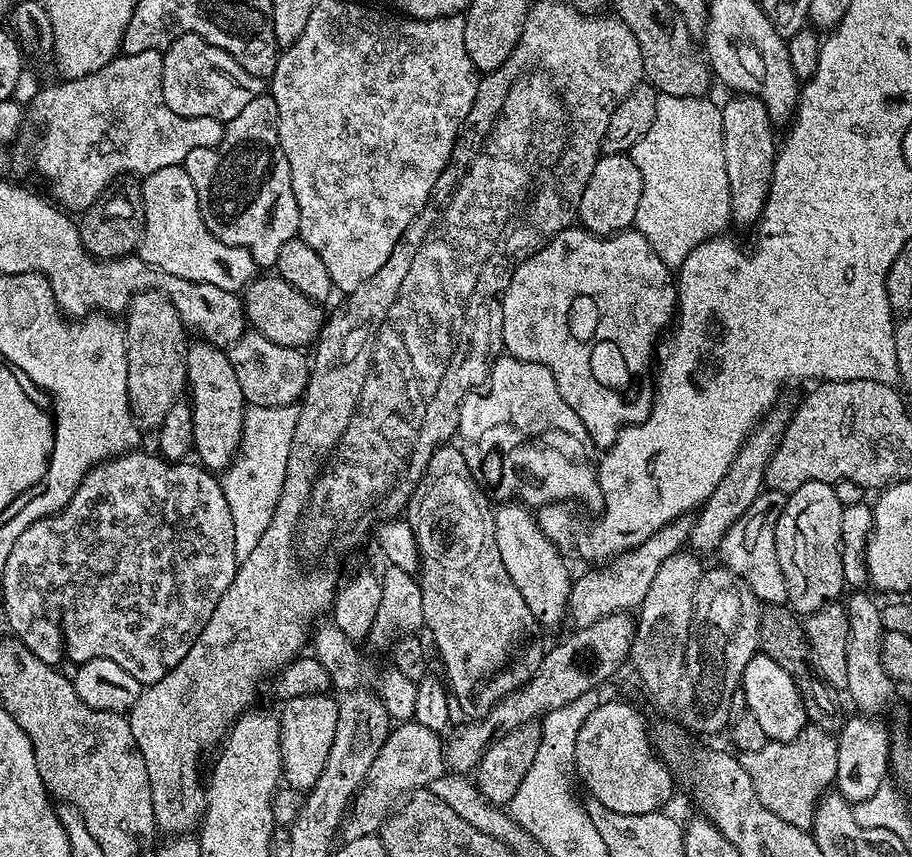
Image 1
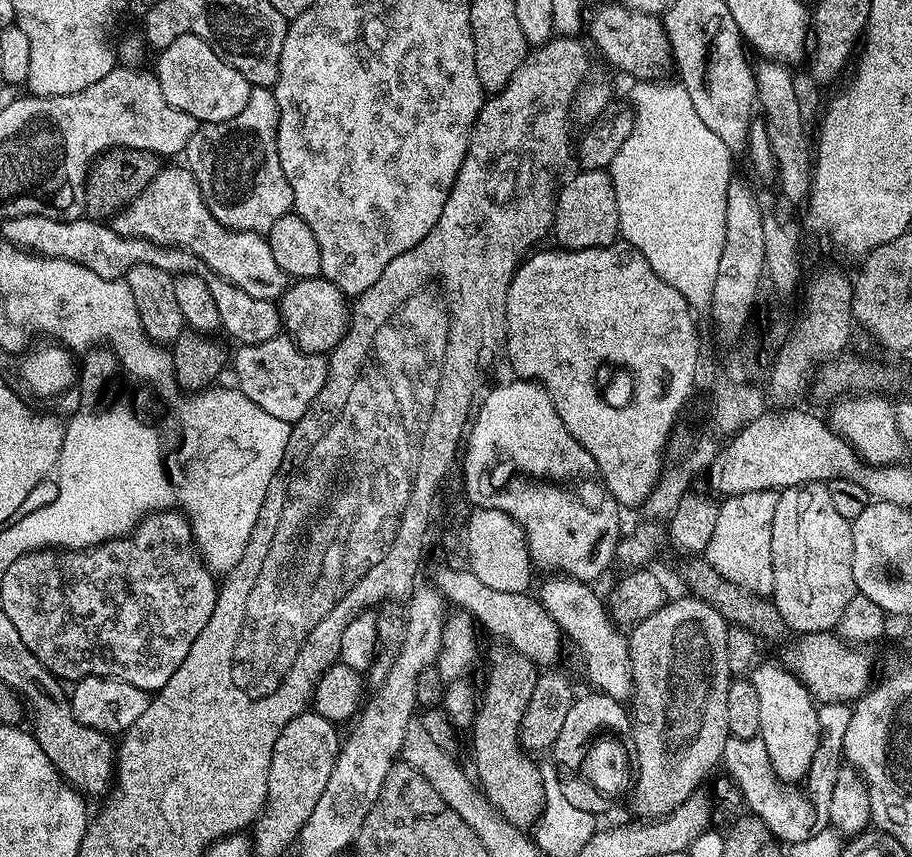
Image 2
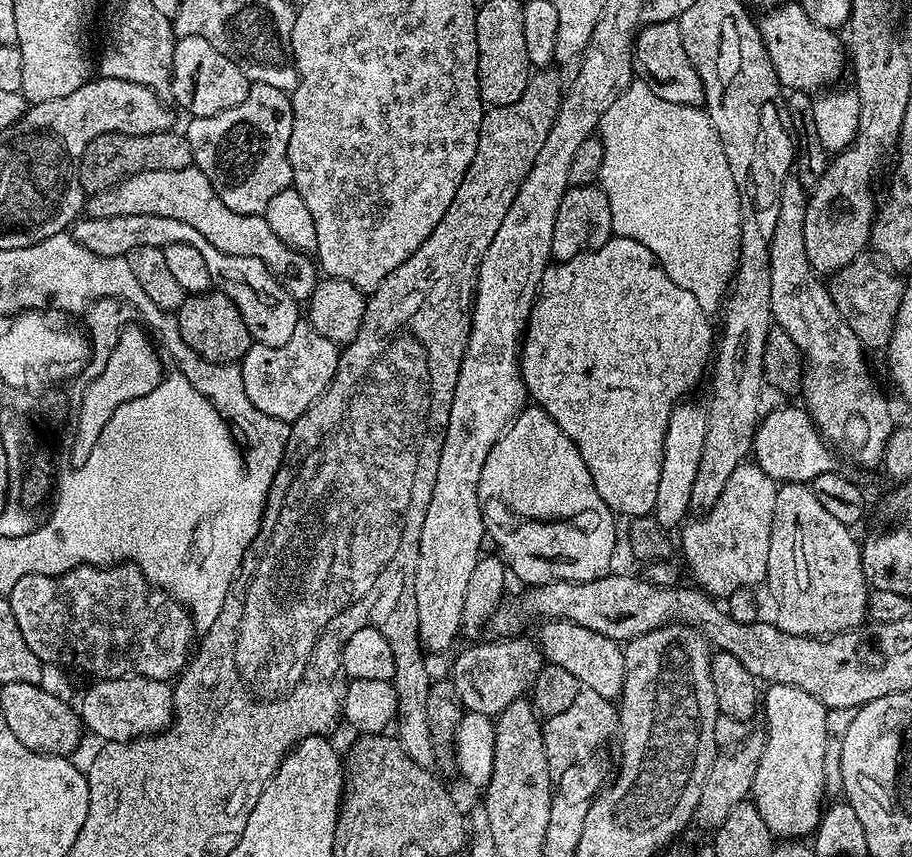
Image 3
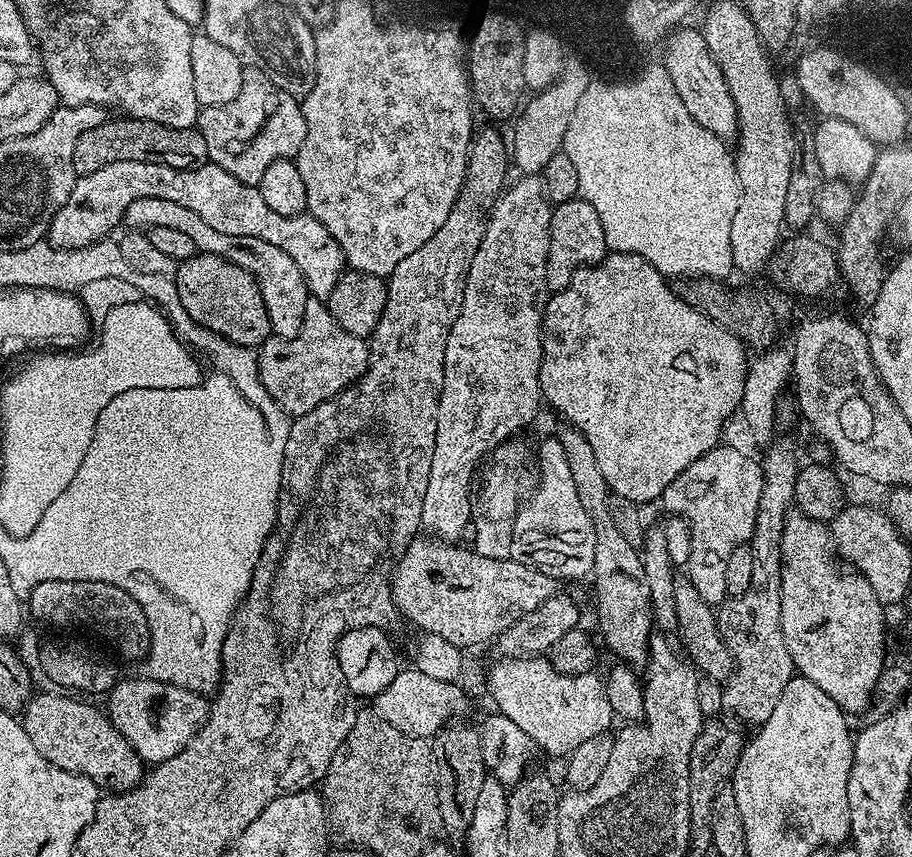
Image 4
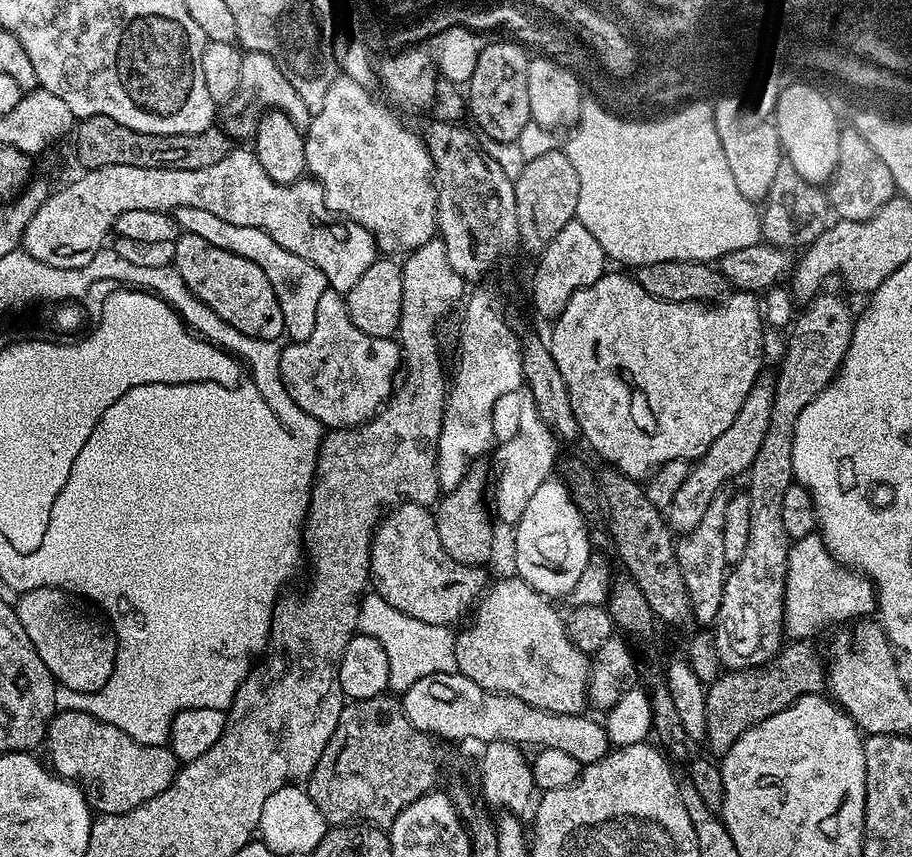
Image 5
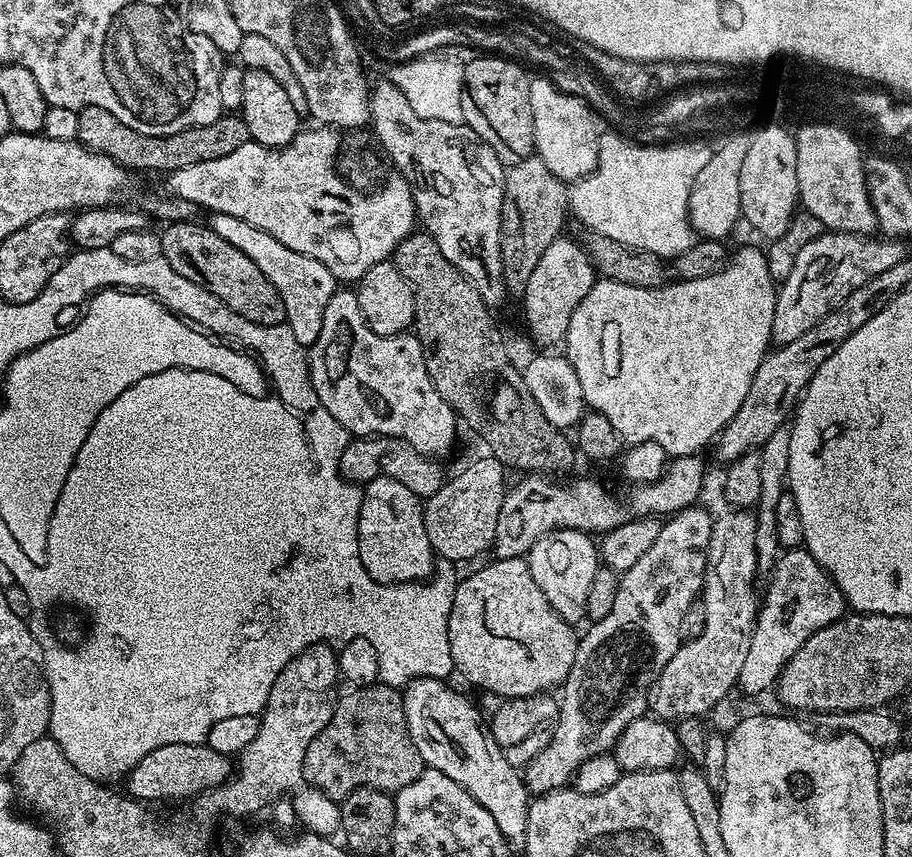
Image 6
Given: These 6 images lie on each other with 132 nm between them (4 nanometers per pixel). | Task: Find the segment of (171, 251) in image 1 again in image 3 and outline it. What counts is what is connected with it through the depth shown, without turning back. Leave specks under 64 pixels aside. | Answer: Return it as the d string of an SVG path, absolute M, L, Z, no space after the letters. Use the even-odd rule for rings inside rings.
M195 166L134 174L106 190L91 193L86 200L86 212L94 218L118 218L122 214L158 214L162 218L178 218L194 226L194 230L203 234L206 242L218 246L220 252L266 262L270 271L286 281L288 291L297 302L307 302L318 283L318 264L311 255L286 246L286 242L270 230L270 222L266 222L263 215L247 216L230 210L230 206L214 194L214 186L210 186L206 174Z

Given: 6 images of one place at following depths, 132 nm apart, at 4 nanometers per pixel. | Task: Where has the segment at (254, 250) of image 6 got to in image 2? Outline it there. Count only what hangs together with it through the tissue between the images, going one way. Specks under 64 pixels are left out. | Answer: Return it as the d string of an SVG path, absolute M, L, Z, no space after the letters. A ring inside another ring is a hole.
M15 216L12 220L3 221L2 228L4 228L3 239L13 247L37 256L53 256L59 260L80 264L86 270L98 274L98 278L119 280L124 278L132 267L139 264L158 267L171 274L203 276L206 286L210 286L214 306L218 306L220 327L236 339L237 345L266 342L281 335L280 312L273 301L250 298L246 290L238 290L238 286L226 282L215 272L206 271L204 263L197 256L183 249L163 248L160 244L152 244L148 240L123 236L107 223L87 218L57 220L55 216Z

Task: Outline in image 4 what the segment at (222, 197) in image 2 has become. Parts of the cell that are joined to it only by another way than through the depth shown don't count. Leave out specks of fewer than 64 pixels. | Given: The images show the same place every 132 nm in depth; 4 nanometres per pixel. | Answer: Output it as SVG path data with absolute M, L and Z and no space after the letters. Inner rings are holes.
M259 68L245 71L238 98L222 106L201 107L195 127L206 138L209 161L226 170L226 174L234 174L238 182L253 186L259 185L266 166L275 160L295 157L302 142L306 142L306 118L301 101L274 86L268 73Z

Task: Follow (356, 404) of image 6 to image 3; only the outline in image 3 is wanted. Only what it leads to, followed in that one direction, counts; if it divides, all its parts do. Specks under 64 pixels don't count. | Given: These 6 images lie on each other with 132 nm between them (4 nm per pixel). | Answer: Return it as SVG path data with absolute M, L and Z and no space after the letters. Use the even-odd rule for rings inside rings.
M302 322L296 327L286 346L262 346L254 342L250 350L246 350L243 360L239 361L242 386L246 386L250 402L254 402L254 406L258 406L262 414L270 414L270 418L279 420L294 421L328 389L338 370L340 353L341 349L334 342L330 342L330 338L324 338L311 324Z

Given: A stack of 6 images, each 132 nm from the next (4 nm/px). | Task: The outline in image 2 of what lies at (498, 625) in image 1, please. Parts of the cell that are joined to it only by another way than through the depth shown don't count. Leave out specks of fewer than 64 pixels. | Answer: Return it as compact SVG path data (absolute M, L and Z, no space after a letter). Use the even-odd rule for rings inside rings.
M497 643L497 648L488 652L488 677L484 680L484 693L478 696L476 715L473 718L470 735L472 735L472 760L476 763L475 779L488 801L499 810L512 824L527 829L539 819L544 807L544 783L541 782L537 761L532 761L520 747L520 727L522 714L526 714L526 705L530 703L530 694L534 694L534 682L538 668L532 660L524 657L518 650L507 643Z

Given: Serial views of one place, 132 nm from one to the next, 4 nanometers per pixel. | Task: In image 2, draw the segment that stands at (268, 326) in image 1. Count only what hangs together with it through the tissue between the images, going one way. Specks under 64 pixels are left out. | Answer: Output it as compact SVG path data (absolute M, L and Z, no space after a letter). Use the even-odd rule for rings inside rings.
M321 275L292 280L279 298L278 309L283 331L303 352L330 354L348 332L349 297Z

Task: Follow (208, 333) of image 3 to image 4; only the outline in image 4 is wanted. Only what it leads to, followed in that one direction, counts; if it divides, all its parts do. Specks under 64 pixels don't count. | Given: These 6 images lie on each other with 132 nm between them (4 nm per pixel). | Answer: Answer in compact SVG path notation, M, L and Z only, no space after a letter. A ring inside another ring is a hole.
M197 251L189 260L179 261L174 279L182 310L186 310L198 326L214 330L214 334L238 346L254 349L259 349L272 336L270 314L266 314L262 290L258 290L258 282L249 272L242 270L242 266L234 266L234 262L221 256Z

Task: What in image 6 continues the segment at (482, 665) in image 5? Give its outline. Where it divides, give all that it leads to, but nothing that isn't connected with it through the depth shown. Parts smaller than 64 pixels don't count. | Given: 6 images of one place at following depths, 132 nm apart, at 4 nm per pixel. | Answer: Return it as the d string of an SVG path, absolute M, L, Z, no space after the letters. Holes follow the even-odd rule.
M524 556L492 558L485 568L470 573L465 580L463 577L454 590L454 606L448 623L452 666L474 687L485 688L499 698L539 696L552 690L548 688L559 689L572 672L578 643L576 630L546 602L546 594L542 594L538 582L534 582L534 574L530 574Z

